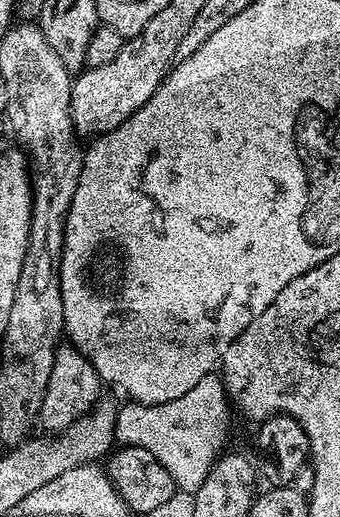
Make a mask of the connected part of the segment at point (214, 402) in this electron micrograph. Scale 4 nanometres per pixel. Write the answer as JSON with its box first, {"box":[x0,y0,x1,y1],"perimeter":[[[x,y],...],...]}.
{"box":[115,373,231,494],"perimeter":[[[217,373],[204,376],[196,388],[190,388],[171,402],[155,406],[126,404],[117,411],[115,439],[123,447],[138,446],[144,452],[152,452],[156,460],[172,476],[175,487],[181,493],[195,494],[218,461],[230,434],[231,403],[226,393],[226,383]]]}

